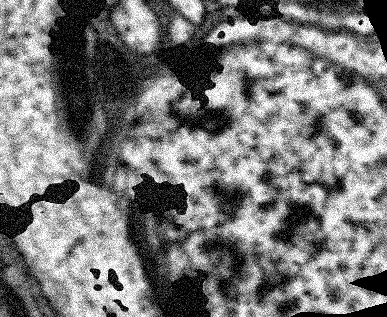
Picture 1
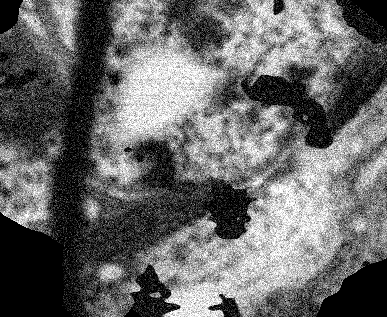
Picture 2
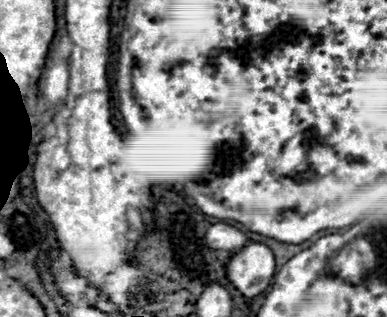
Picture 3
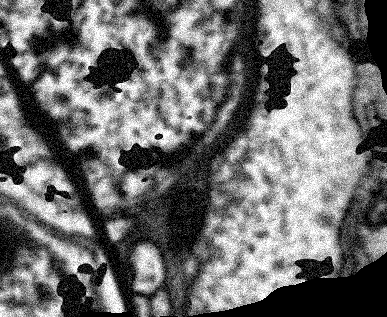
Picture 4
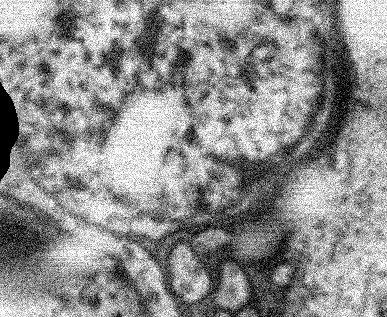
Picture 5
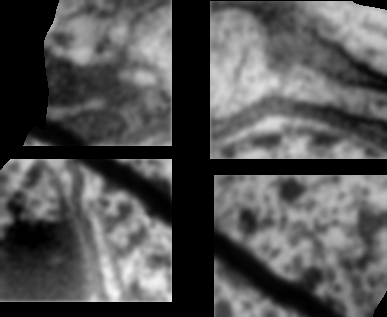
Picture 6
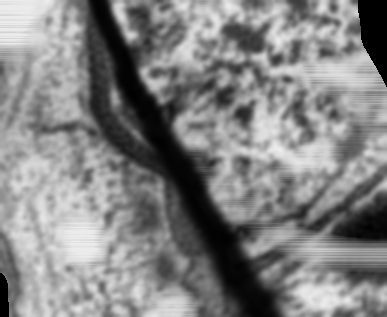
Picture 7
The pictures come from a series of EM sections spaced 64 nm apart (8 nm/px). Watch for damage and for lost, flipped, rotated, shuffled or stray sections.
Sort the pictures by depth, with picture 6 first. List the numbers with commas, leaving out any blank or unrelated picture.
6, 3, 2, 5, 4, 7, 1

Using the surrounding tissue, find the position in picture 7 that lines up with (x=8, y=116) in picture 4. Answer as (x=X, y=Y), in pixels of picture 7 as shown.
(x=329, y=128)

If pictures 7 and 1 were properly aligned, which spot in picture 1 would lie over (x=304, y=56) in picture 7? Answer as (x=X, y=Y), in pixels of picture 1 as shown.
(x=344, y=177)

